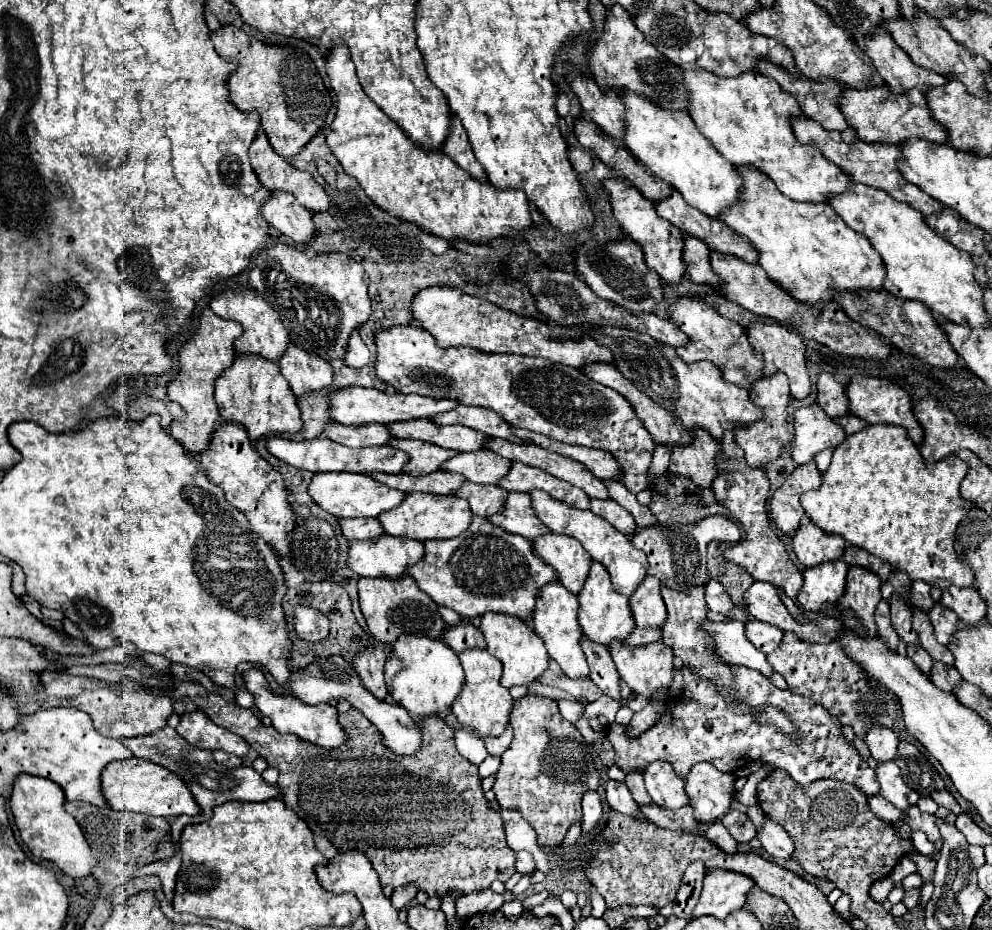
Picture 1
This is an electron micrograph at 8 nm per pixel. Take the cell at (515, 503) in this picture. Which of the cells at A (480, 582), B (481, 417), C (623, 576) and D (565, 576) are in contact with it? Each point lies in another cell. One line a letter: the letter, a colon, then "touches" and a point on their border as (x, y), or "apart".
A: touches (508, 530)
B: apart
C: touches (537, 515)
D: touches (541, 534)

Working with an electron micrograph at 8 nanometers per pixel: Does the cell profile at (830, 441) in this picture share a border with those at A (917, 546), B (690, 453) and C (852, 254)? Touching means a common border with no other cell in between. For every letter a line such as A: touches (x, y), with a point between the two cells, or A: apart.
A: touches (841, 443)
B: apart
C: apart

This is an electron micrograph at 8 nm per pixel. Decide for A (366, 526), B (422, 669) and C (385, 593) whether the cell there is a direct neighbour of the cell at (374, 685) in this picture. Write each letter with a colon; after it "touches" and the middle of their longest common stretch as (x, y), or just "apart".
A: apart
B: touches (384, 673)
C: touches (382, 643)

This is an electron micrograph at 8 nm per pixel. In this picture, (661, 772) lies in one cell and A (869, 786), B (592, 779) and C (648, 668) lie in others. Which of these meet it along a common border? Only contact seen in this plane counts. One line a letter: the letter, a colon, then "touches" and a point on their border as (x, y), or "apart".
A: touches (667, 762)
B: apart
C: apart

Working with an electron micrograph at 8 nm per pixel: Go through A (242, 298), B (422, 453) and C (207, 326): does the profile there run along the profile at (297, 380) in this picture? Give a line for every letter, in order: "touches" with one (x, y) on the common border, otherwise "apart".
A: touches (284, 352)
B: apart
C: apart

